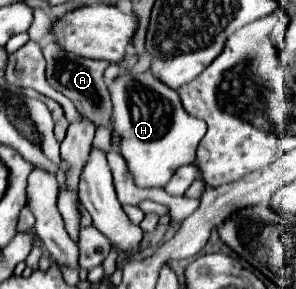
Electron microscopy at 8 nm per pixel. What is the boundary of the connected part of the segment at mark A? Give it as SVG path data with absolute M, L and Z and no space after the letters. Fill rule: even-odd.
M49 42L45 48L43 48L43 56L47 60L47 70L45 70L45 76L47 76L47 82L57 88L61 94L65 94L73 104L75 108L95 126L95 128L107 128L111 132L111 138L113 138L113 150L119 148L121 144L121 138L119 134L115 132L113 128L113 120L111 120L111 112L113 112L113 102L111 102L111 94L109 94L109 88L103 80L103 74L107 70L107 62L103 60L89 60L89 58L81 58L81 56L73 56L71 52L61 52L61 48L57 48L57 44Z

